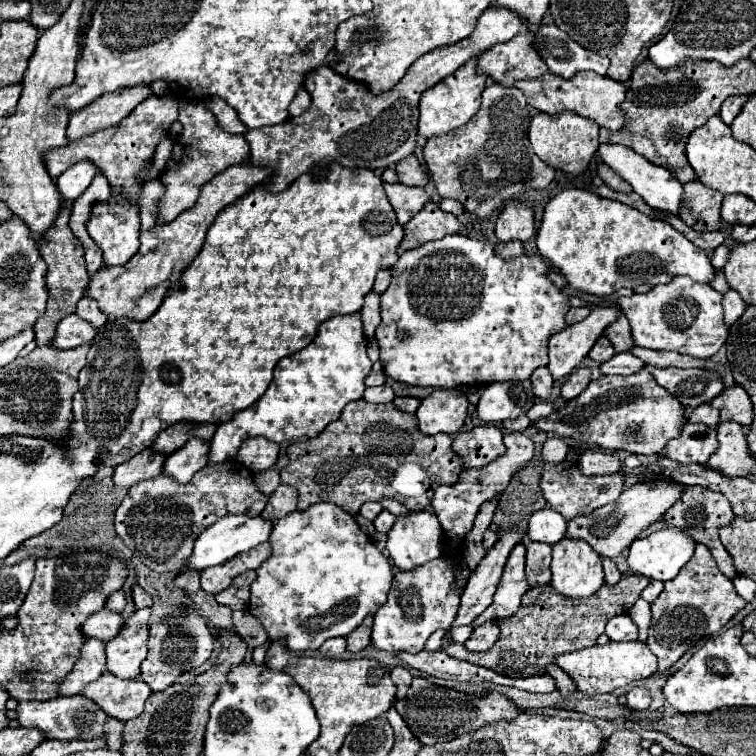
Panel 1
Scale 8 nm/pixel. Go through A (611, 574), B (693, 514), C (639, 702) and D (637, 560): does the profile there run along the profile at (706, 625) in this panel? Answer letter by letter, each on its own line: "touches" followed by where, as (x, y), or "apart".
A: apart
B: touches (714, 560)
C: apart
D: touches (684, 565)

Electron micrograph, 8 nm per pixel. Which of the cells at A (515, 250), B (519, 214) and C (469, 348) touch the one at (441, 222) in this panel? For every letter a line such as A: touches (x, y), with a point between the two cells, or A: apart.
A: apart
B: apart
C: touches (430, 241)

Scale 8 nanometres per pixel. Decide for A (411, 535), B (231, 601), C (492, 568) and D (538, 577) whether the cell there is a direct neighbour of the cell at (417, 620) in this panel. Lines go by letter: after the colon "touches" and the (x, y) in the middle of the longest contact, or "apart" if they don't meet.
A: touches (421, 564)
B: apart
C: touches (457, 611)
D: apart

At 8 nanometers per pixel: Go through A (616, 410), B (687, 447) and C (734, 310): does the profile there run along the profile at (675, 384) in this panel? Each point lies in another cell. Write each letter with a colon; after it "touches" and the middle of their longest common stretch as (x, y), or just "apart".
A: touches (665, 388)
B: apart
C: apart

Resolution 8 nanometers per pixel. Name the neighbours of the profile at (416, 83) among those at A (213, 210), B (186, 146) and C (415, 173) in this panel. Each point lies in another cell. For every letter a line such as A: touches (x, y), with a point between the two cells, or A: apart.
A: touches (261, 167)
B: touches (249, 146)
C: touches (402, 159)

